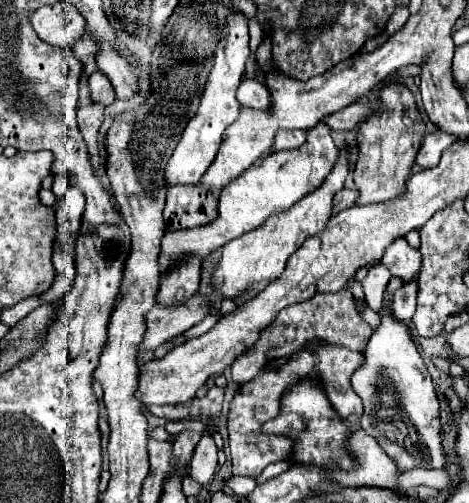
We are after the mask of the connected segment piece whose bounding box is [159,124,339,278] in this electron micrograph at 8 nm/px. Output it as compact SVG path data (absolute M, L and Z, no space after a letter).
M317 124L315 128L307 130L307 144L303 148L273 152L265 160L261 160L255 168L243 172L243 176L239 176L235 184L223 188L219 196L219 216L213 222L193 230L189 228L189 230L165 232L161 254L159 254L161 278L171 268L175 268L179 260L189 256L199 256L201 260L207 258L217 248L259 228L269 216L285 212L287 208L291 208L291 204L299 202L303 196L317 190L333 170L337 156L339 156L339 148L331 138L331 130L325 124Z

